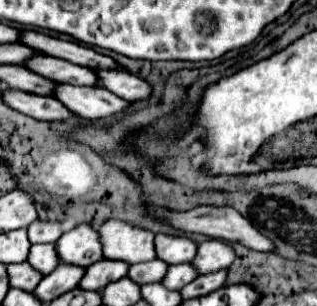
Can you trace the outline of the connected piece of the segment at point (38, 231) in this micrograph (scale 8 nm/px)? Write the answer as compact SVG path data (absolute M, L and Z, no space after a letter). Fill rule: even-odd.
M35 221L29 225L29 241L31 243L57 243L61 237L59 223L55 221Z

